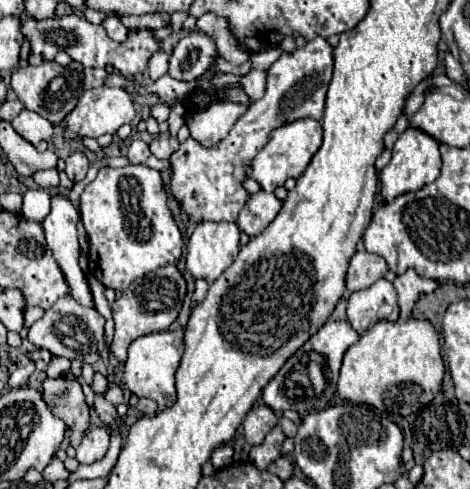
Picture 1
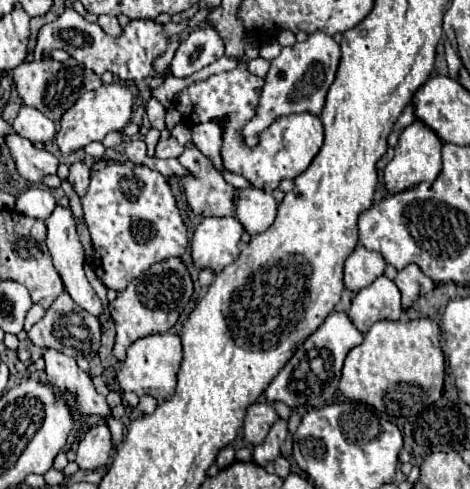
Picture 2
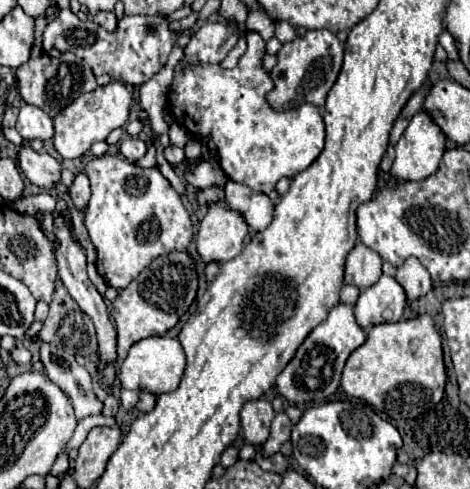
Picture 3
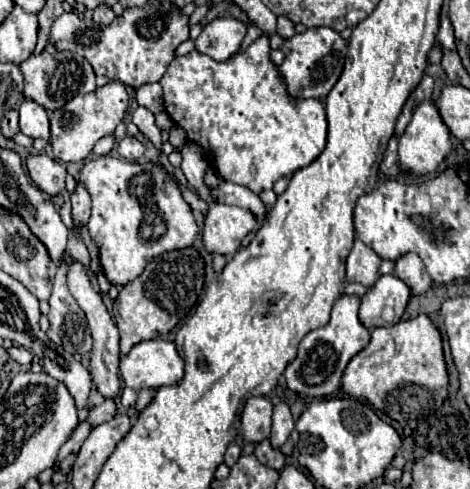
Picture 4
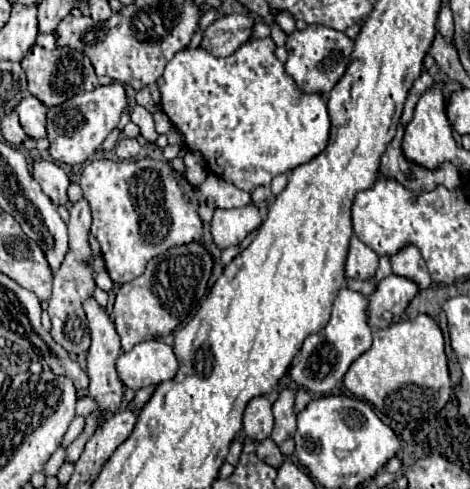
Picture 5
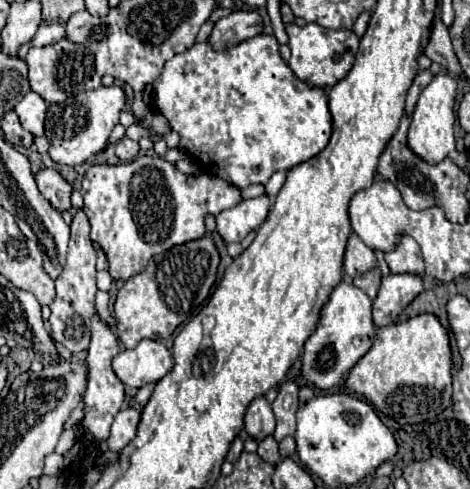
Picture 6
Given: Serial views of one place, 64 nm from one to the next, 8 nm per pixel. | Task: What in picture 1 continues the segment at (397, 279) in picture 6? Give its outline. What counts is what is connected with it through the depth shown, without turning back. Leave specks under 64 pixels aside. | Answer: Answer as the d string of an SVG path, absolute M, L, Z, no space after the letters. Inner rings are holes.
M378 280L370 288L352 292L348 296L348 306L346 306L346 318L348 324L362 336L366 330L370 330L380 318L378 310L388 304L392 306L392 314L388 320L396 320L398 316L398 300L396 300L396 290L388 280Z

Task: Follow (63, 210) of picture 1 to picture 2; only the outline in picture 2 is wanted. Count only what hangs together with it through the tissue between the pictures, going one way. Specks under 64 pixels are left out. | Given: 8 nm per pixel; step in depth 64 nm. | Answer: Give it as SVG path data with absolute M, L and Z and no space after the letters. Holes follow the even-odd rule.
M58 206L54 208L54 212L50 214L50 218L46 220L46 228L48 228L48 250L52 254L54 266L58 270L58 274L62 276L62 282L66 286L66 292L72 296L72 300L82 306L84 310L88 310L94 316L100 316L102 312L102 304L100 298L94 294L86 274L84 274L84 250L82 244L78 240L78 232L76 232L76 222L72 216L72 210L68 206Z

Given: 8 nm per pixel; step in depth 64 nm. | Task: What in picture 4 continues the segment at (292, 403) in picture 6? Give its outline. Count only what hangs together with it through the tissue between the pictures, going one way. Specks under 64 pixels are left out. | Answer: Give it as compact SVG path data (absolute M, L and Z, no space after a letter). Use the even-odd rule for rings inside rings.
M280 402L274 408L274 416L272 416L272 434L270 434L272 448L280 448L288 440L292 428L294 428L294 420L288 410L288 404Z

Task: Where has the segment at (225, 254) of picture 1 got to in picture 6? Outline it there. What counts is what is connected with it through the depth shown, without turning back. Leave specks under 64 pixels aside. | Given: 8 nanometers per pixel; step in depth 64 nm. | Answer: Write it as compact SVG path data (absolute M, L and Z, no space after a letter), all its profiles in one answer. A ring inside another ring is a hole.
M260 196L254 200L244 200L234 208L228 208L216 216L216 232L224 240L224 244L242 242L248 232L256 230L268 216L270 200L268 196Z

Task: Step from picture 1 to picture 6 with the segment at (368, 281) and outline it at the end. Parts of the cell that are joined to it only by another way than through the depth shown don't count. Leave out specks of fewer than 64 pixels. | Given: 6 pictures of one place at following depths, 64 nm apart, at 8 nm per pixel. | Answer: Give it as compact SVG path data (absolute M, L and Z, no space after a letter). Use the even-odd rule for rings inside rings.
M350 234L344 254L344 272L354 278L372 270L374 266L376 266L374 252L356 234Z

